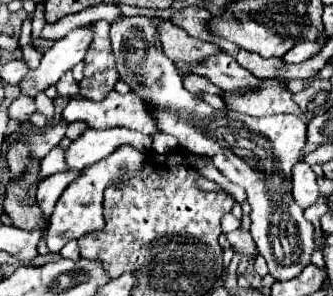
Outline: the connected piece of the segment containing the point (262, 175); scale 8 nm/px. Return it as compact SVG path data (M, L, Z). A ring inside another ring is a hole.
M125 16L111 24L111 48L119 78L131 88L131 92L149 104L149 112L155 118L159 132L175 136L179 146L193 154L211 156L217 160L217 170L223 176L247 190L253 208L249 216L249 232L259 254L267 260L269 274L275 276L275 280L291 280L299 276L301 270L311 264L311 254L315 252L313 224L305 220L303 210L295 204L291 194L291 170L303 160L307 124L293 114L253 118L225 108L215 110L195 98L183 88L177 66L163 54L159 34L155 34L155 22L157 16ZM275 242L281 242L281 248L275 248Z

